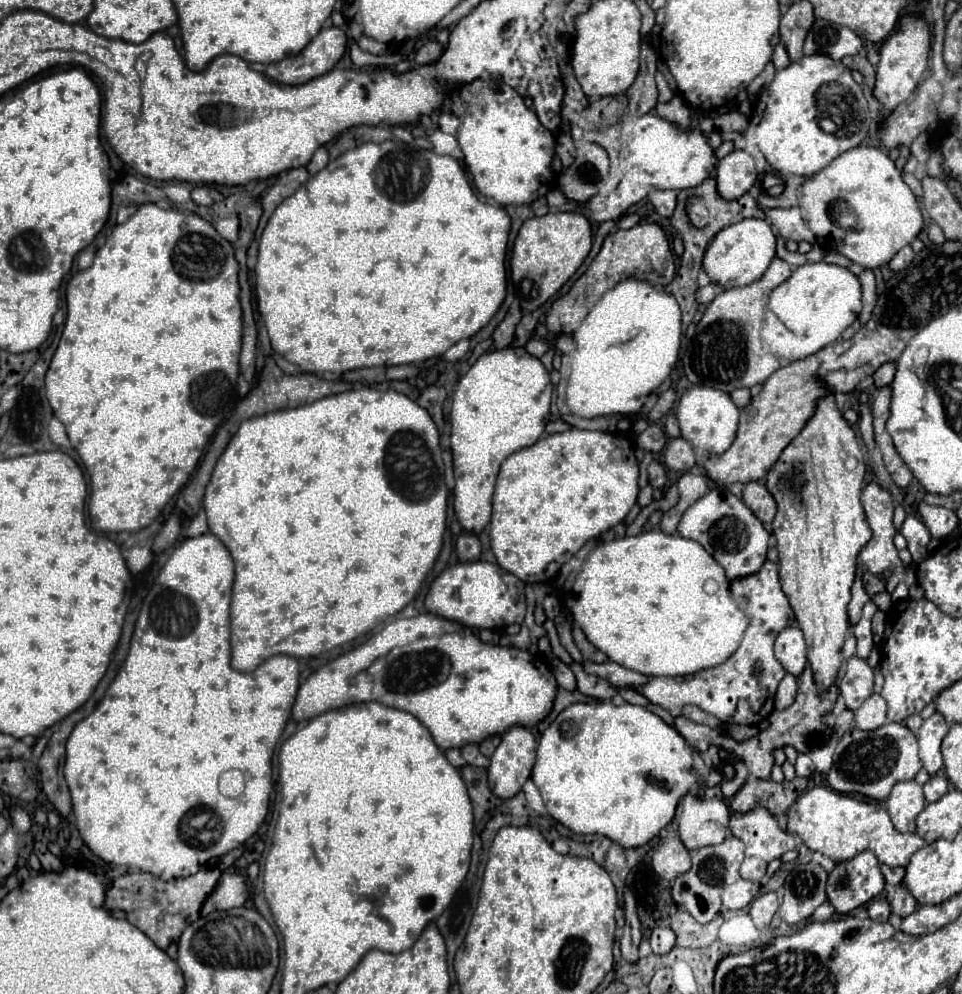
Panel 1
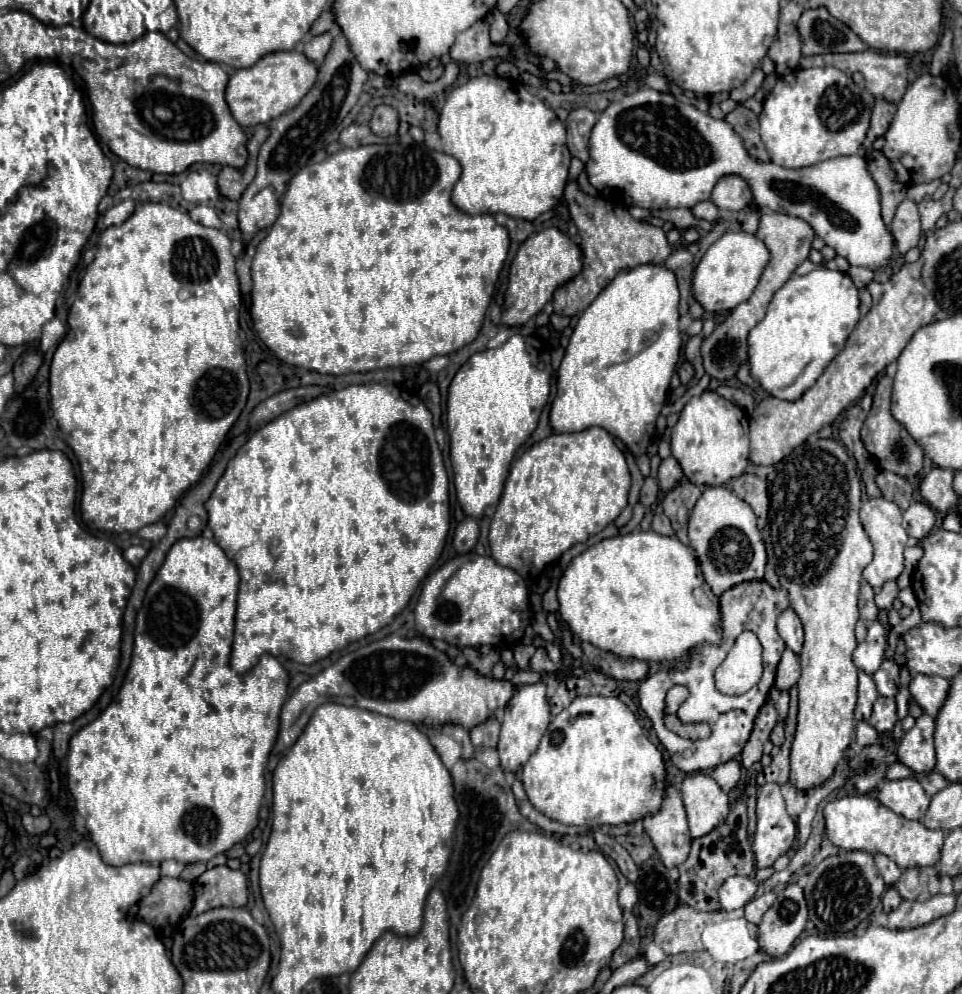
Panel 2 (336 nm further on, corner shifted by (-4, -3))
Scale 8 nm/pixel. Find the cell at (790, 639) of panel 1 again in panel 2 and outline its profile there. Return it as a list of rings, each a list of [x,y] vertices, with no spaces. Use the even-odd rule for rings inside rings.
[[[787,608],[779,616],[777,632],[779,632],[779,636],[783,638],[783,642],[787,644],[789,650],[793,650],[795,654],[801,652],[801,648],[803,648],[803,626],[801,626],[799,616],[791,608]]]

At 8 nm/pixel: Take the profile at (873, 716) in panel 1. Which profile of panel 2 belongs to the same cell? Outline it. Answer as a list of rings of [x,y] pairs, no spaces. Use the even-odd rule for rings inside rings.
[[[879,696],[875,706],[873,706],[873,714],[869,718],[869,724],[879,732],[879,734],[885,734],[885,732],[891,732],[895,722],[897,722],[897,706],[895,706],[895,698],[883,698]]]

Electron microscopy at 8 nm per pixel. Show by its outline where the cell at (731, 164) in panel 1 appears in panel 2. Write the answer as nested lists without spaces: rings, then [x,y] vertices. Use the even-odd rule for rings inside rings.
[[[729,174],[729,176],[723,176],[715,184],[711,200],[715,202],[715,206],[719,210],[739,212],[753,202],[753,194],[751,194],[751,188],[745,178],[737,176],[737,174]]]

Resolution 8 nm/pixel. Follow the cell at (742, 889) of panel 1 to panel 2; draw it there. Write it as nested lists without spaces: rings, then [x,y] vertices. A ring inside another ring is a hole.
[[[735,876],[729,878],[721,890],[719,890],[719,900],[721,900],[721,908],[731,912],[737,908],[743,908],[747,902],[753,900],[757,890],[757,882],[751,876]]]

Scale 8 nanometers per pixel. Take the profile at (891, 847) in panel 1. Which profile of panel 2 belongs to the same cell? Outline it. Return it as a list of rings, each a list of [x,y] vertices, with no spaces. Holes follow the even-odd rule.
[[[845,796],[833,800],[823,810],[825,834],[829,842],[841,850],[865,850],[869,854],[885,854],[901,870],[917,866],[935,866],[941,856],[945,834],[941,830],[927,830],[921,822],[905,820],[887,810],[879,800],[869,796]]]

